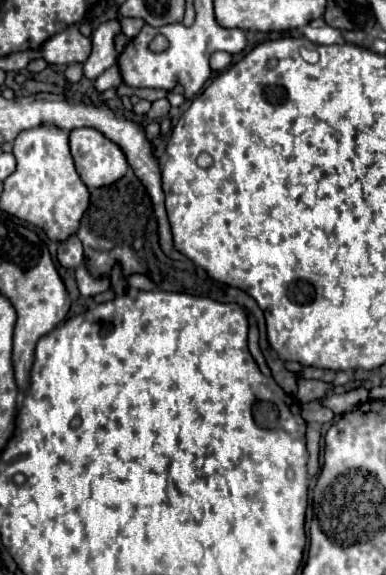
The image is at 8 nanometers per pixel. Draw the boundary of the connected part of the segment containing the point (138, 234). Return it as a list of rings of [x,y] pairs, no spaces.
[[[127,170],[127,174],[103,188],[97,188],[91,192],[91,202],[87,212],[81,218],[81,226],[77,230],[77,238],[81,238],[85,246],[85,254],[89,258],[89,268],[95,272],[109,272],[111,266],[117,262],[123,264],[123,274],[145,274],[149,276],[161,290],[171,292],[185,292],[195,296],[209,296],[221,302],[239,302],[247,310],[253,310],[253,300],[241,292],[239,288],[221,286],[219,282],[211,280],[209,274],[201,268],[195,268],[191,262],[175,262],[169,260],[157,242],[157,220],[153,214],[151,200],[143,188],[143,184],[135,178],[133,170]]]

